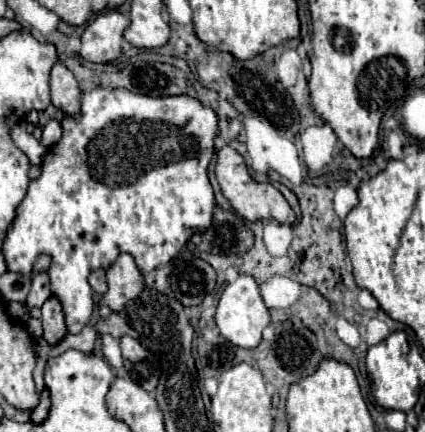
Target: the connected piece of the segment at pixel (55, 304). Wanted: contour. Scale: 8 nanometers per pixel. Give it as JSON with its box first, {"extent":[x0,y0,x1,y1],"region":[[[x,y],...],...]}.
{"extent":[41,295,65,345],"region":[[[51,295],[43,307],[41,307],[43,315],[41,315],[41,321],[43,321],[43,339],[51,345],[55,345],[63,335],[65,335],[65,321],[63,321],[63,311],[61,311],[61,303],[55,295]]]}

